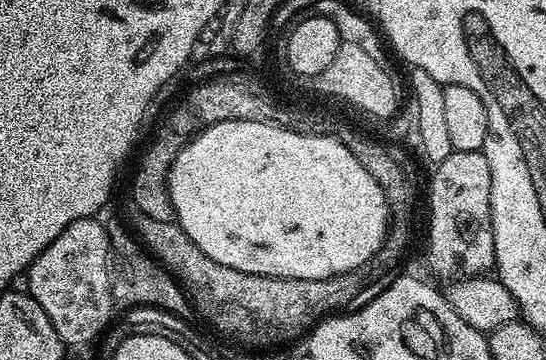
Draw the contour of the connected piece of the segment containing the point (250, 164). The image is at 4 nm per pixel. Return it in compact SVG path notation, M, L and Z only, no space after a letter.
M226 120L225 122L215 122L212 126L205 126L203 130L192 135L184 147L176 153L176 159L172 162L172 167L168 170L168 199L172 202L172 213L175 221L190 236L190 240L194 242L210 258L217 261L218 264L228 265L238 272L246 272L247 274L257 274L258 276L274 276L275 278L332 278L336 274L345 274L354 268L358 268L362 264L366 264L376 253L379 252L384 244L385 238L388 236L390 229L390 211L388 209L388 197L384 192L378 180L374 176L370 176L370 172L366 172L366 168L362 168L362 164L348 150L347 145L339 137L327 138L324 132L317 134L302 134L298 130L288 129L284 126L273 125L271 122L251 122L250 120Z

